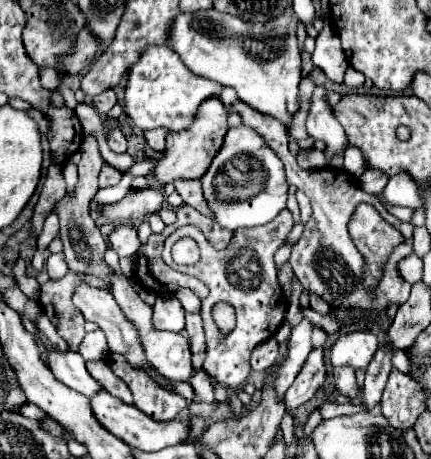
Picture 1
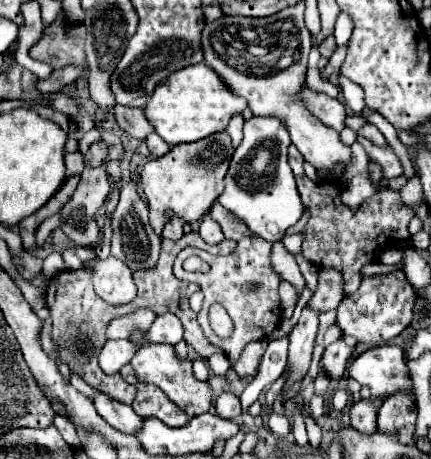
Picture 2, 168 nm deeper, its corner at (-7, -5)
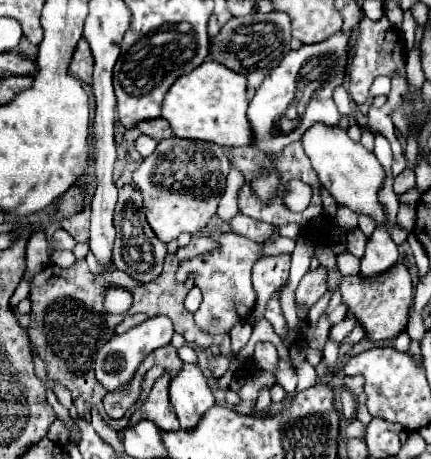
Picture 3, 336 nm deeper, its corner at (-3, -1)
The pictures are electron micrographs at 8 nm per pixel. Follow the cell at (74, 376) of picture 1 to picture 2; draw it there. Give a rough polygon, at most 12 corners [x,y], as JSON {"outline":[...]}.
{"outline":[[96,392],[98,414],[122,434],[136,434],[142,418],[126,404]]}

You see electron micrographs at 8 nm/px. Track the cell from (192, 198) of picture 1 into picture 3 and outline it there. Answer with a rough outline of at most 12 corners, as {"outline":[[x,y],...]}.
{"outline":[[244,214],[230,218],[228,226],[254,242],[264,242],[274,226]]}

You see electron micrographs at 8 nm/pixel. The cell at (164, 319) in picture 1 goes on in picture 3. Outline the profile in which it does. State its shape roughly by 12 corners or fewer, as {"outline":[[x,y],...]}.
{"outline":[[154,316],[112,338],[96,354],[108,392],[134,376],[156,348],[168,346],[170,318]]}

